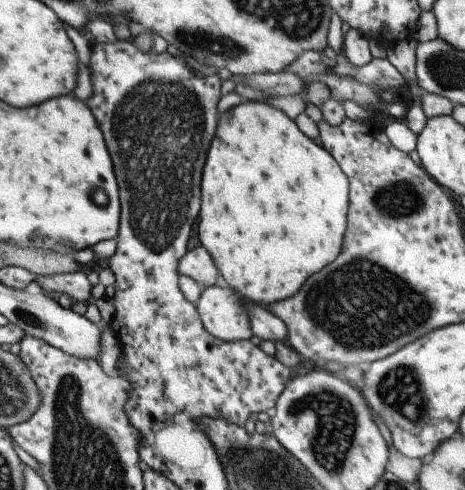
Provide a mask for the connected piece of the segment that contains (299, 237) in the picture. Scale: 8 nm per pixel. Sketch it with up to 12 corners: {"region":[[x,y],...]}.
{"region":[[227,109],[199,239],[289,299],[341,251],[350,189],[285,112]]}

